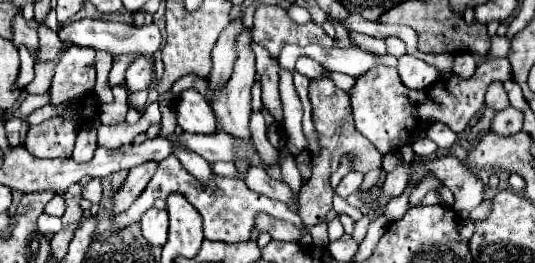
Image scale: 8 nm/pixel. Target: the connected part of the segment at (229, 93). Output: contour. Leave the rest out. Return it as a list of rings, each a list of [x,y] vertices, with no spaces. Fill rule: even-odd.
[[[244,30],[240,36],[238,36],[238,42],[236,42],[236,50],[238,50],[238,60],[234,64],[234,74],[232,78],[226,82],[226,86],[222,90],[215,92],[210,91],[207,78],[201,78],[196,75],[186,75],[177,80],[172,88],[171,93],[174,96],[178,96],[184,90],[193,88],[201,93],[206,100],[208,100],[218,118],[218,122],[222,124],[222,132],[238,138],[238,140],[252,140],[250,136],[250,114],[252,114],[252,106],[250,106],[250,88],[254,84],[254,74],[256,74],[256,68],[254,68],[254,52],[250,48],[252,44],[252,38],[248,34],[248,30]]]

